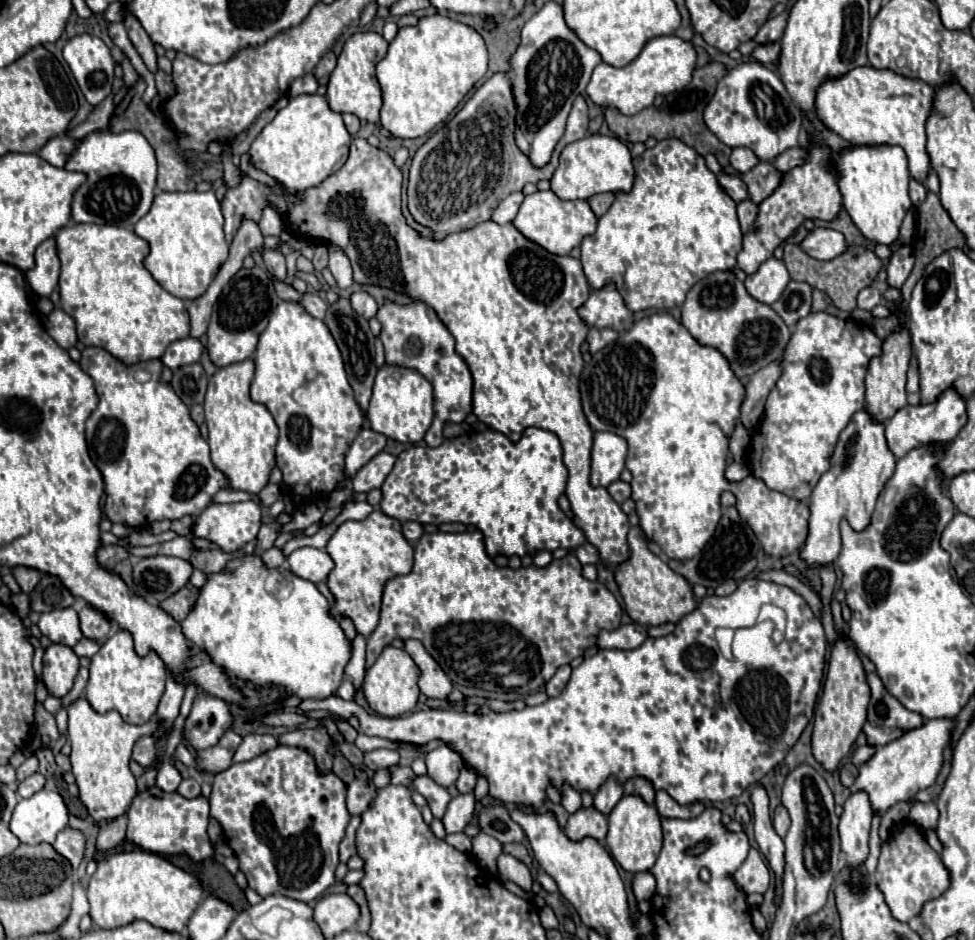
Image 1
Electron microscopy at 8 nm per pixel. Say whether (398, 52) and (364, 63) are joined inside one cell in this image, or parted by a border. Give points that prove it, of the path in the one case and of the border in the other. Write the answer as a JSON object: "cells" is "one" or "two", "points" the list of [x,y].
{"cells":"two","points":[[380,123],[382,91],[377,81],[376,66],[387,55],[389,43]]}

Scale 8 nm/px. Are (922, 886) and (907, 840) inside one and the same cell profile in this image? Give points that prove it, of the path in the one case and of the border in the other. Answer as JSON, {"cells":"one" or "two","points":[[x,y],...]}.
{"cells":"one","points":[[919,880],[922,856]]}

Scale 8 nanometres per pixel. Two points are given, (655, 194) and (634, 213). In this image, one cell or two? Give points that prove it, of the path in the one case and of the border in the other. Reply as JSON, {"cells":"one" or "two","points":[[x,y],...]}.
{"cells":"one","points":[[651,211]]}

